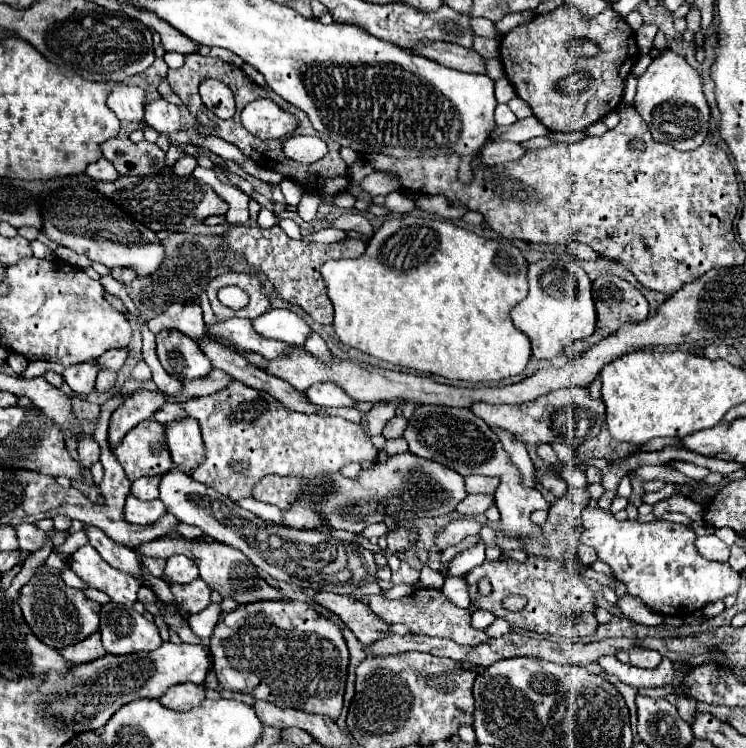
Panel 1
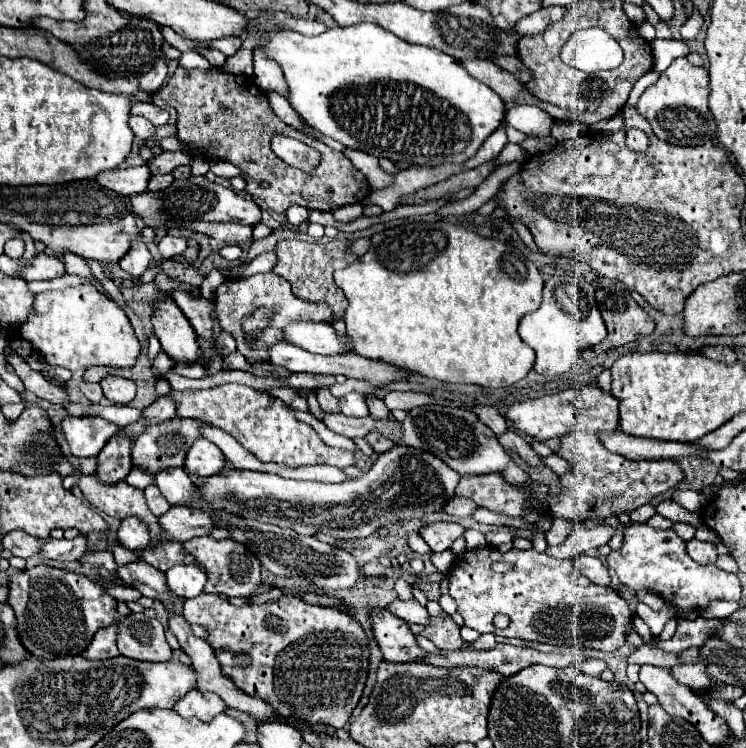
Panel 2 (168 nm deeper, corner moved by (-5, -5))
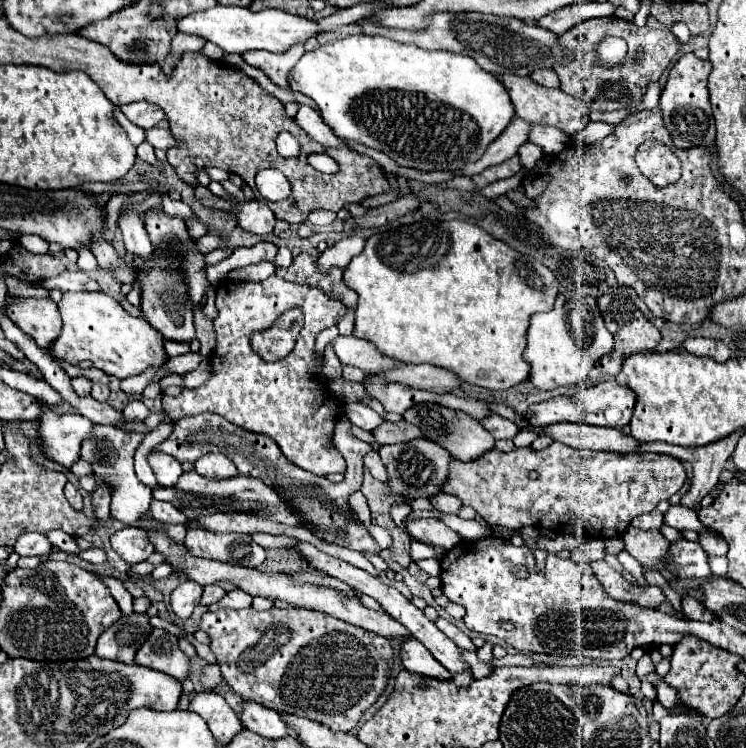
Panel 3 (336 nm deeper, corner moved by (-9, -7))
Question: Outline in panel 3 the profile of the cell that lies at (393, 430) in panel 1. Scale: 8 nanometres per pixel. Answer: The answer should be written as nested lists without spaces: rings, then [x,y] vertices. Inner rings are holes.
[[[201,413],[201,415],[179,419],[173,427],[173,437],[169,441],[161,443],[155,451],[173,455],[181,463],[183,461],[193,463],[199,457],[203,457],[205,453],[223,453],[237,465],[239,475],[257,477],[271,489],[275,489],[275,491],[279,489],[277,493],[281,495],[281,499],[285,499],[289,503],[289,507],[293,511],[297,511],[297,515],[303,521],[303,527],[309,529],[317,539],[339,545],[339,547],[347,547],[351,551],[379,555],[381,549],[375,543],[375,539],[371,537],[371,533],[365,529],[365,525],[349,515],[349,495],[353,491],[361,489],[363,455],[367,451],[371,451],[371,447],[367,443],[353,437],[350,430],[351,424],[349,420],[337,421],[334,430],[333,444],[344,457],[347,465],[345,479],[341,483],[331,483],[325,477],[317,477],[309,471],[301,471],[299,467],[289,463],[289,459],[285,459],[285,455],[281,455],[281,449],[277,447],[277,443],[273,443],[273,439],[269,439],[261,433],[245,431],[243,427],[237,427],[215,413]]]

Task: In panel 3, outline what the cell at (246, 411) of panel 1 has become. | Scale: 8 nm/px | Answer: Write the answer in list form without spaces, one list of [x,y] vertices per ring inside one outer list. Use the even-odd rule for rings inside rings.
[[[271,275],[259,283],[223,281],[217,285],[217,309],[219,317],[213,321],[217,345],[209,361],[211,379],[195,389],[183,389],[177,397],[163,397],[163,409],[171,421],[205,411],[217,413],[247,431],[269,435],[281,447],[283,455],[305,471],[315,475],[345,473],[345,459],[337,449],[327,445],[339,419],[341,401],[331,395],[329,381],[323,375],[323,359],[315,355],[317,335],[345,315],[345,305],[327,299],[317,287],[297,285]],[[295,307],[303,311],[303,329],[295,349],[281,361],[265,363],[251,349],[251,335],[269,329],[281,313]]]

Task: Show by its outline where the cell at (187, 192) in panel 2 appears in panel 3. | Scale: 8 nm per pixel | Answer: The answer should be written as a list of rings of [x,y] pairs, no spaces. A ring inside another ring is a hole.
[[[255,199],[253,201],[233,201],[233,207],[237,209],[235,217],[245,231],[259,233],[259,235],[267,235],[273,231],[275,215],[265,203],[259,203]]]

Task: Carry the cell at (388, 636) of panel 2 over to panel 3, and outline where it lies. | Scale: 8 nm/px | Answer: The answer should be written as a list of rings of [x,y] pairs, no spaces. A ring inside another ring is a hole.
[[[413,639],[403,641],[401,661],[403,661],[403,667],[411,673],[441,679],[441,681],[451,679],[451,673],[445,671],[445,667],[441,667],[441,663],[437,663],[437,659],[433,659],[433,655],[429,655],[425,645],[419,643],[417,639],[415,641]]]

